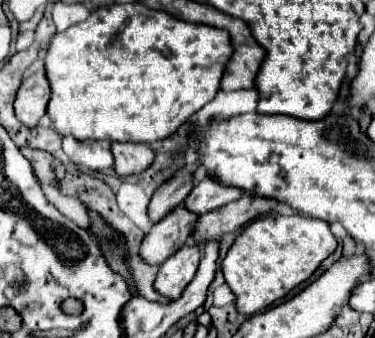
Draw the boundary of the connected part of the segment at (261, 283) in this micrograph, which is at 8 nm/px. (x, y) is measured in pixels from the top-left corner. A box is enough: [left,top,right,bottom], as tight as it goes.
[221,215,337,315]

